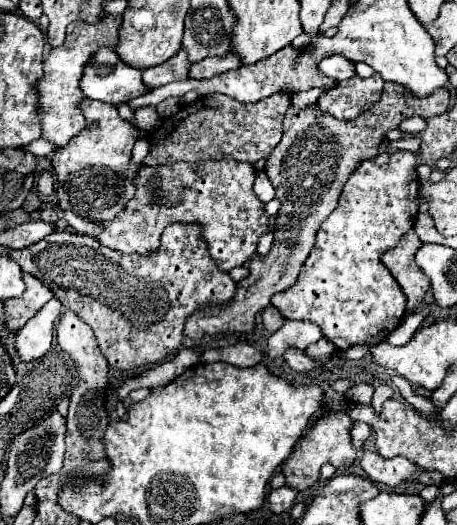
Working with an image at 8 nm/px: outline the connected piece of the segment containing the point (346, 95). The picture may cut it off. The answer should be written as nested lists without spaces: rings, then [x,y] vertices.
[[[373,75],[369,79],[351,77],[349,81],[341,81],[335,89],[327,91],[317,99],[317,107],[335,119],[351,121],[363,111],[367,111],[375,101],[379,101],[383,89],[383,79]]]

